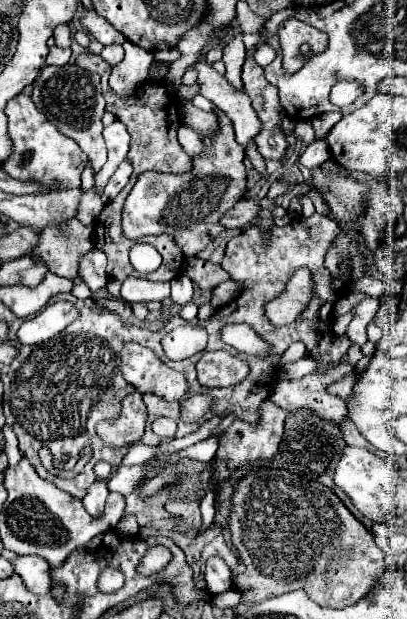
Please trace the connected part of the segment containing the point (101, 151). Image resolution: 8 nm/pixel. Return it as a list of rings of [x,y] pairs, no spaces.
[[[65,64],[61,68],[45,66],[39,78],[35,80],[33,102],[65,136],[73,138],[79,144],[79,148],[89,156],[91,168],[97,174],[107,162],[107,148],[101,136],[101,116],[105,112],[105,98],[101,94],[99,74],[91,74],[75,64]]]

